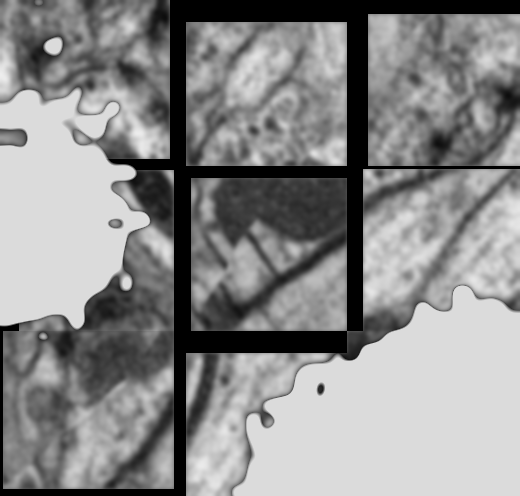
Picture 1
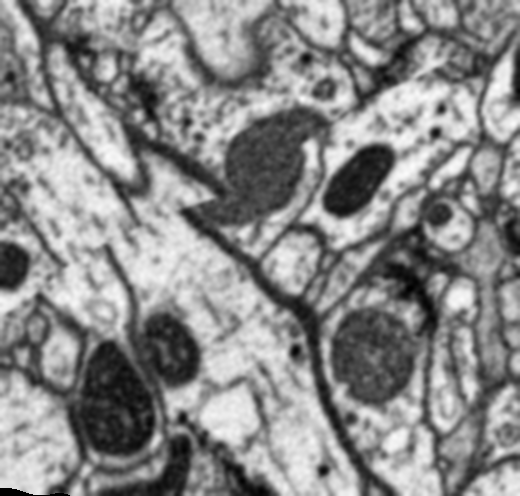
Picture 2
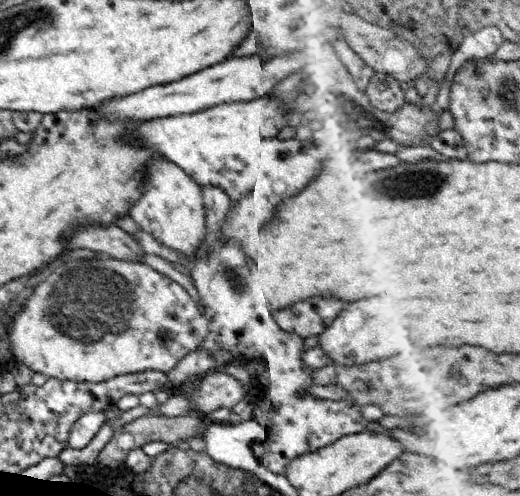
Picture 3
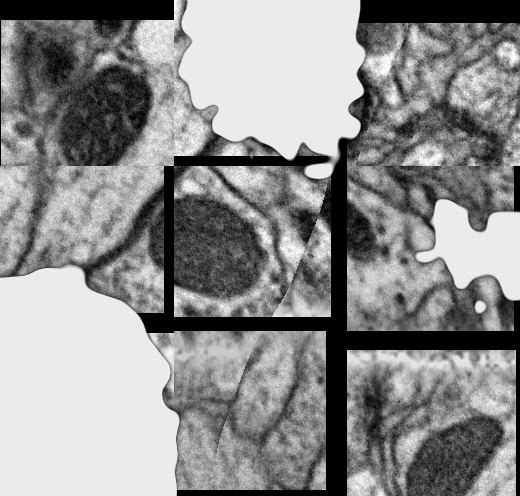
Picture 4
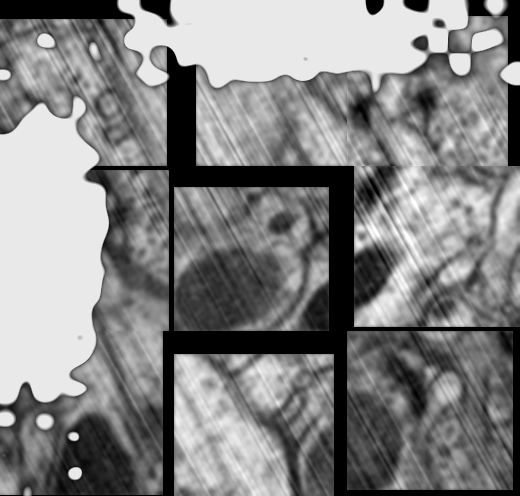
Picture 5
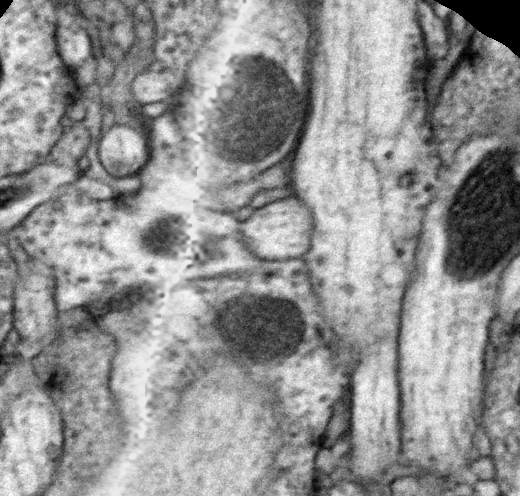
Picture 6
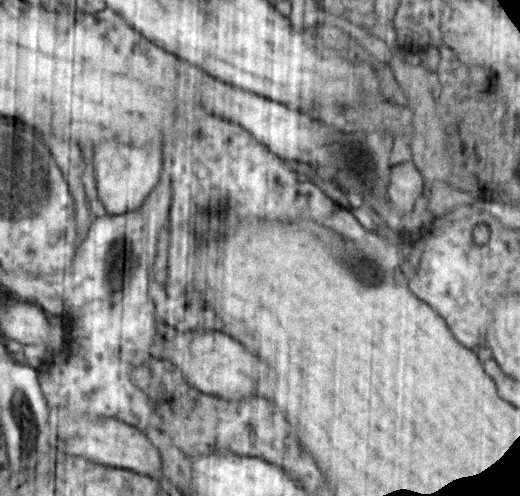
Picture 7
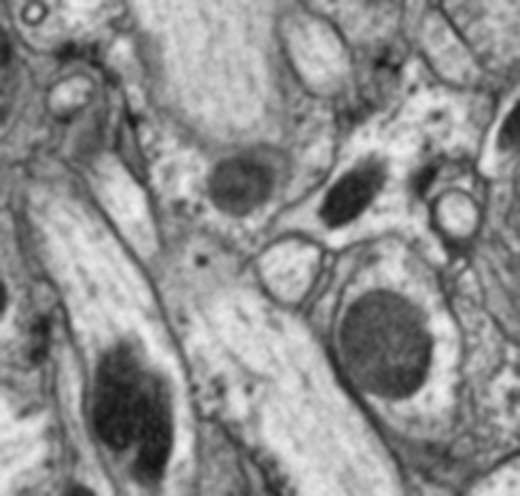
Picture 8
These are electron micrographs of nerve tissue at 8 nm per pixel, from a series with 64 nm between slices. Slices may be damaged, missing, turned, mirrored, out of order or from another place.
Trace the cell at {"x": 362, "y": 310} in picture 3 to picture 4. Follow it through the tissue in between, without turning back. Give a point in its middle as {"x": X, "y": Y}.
{"x": 261, "y": 397}

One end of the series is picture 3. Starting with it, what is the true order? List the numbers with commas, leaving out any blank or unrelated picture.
3, 7, 8, 6, 5, 2, 1, 4

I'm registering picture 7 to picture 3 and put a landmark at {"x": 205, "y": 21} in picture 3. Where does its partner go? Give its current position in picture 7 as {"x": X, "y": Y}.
{"x": 285, "y": 58}

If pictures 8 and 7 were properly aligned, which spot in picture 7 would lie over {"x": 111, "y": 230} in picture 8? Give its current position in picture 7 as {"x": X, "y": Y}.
{"x": 291, "y": 105}

